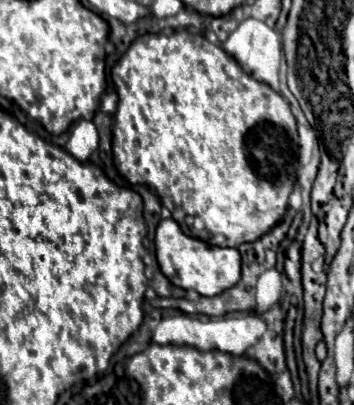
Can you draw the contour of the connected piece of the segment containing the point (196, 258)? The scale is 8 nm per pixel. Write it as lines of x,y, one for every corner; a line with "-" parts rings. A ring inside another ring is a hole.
162,219
156,229
156,259
162,273
172,285
186,291
196,291
204,297
220,295
240,281
240,253
238,249
212,247
200,239
188,237
174,219

